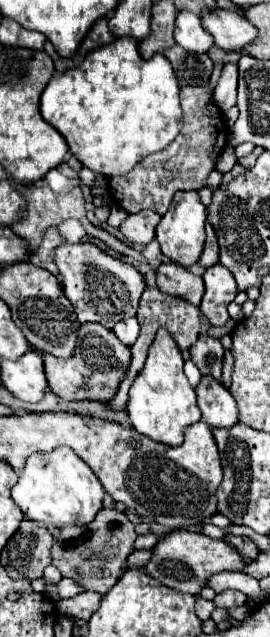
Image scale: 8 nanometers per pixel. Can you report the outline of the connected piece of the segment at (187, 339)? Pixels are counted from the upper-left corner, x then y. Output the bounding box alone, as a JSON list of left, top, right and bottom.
[105,287,201,411]

